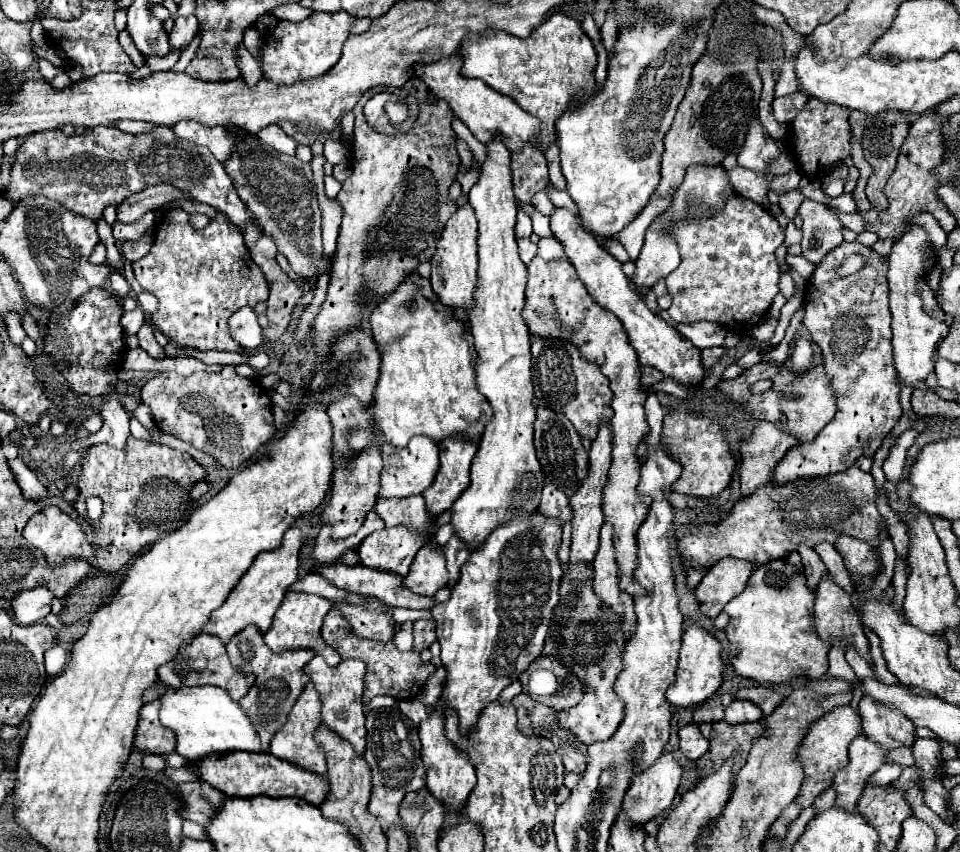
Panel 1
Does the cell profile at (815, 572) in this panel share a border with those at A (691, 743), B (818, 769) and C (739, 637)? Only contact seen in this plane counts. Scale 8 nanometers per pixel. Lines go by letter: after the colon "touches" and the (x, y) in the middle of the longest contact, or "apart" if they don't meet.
A: apart
B: apart
C: touches (807, 581)

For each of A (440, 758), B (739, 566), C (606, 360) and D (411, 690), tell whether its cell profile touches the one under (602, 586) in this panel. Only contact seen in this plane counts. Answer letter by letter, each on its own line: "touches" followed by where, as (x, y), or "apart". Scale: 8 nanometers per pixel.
A: apart
B: apart
C: touches (616, 559)
D: apart

